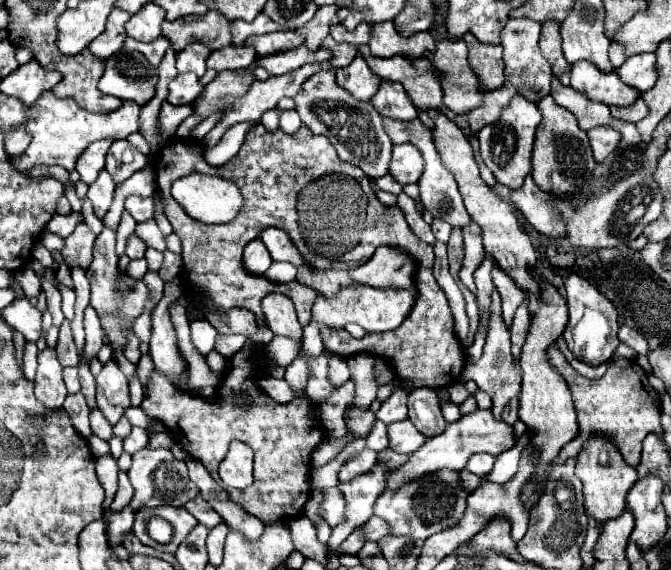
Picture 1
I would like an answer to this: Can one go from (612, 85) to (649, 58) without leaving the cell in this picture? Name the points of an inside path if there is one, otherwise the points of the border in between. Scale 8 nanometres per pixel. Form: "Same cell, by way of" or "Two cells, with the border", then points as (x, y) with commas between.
Two cells, with the border (614, 72), (619, 76), (619, 79), (621, 79), (623, 83), (626, 83), (627, 85), (629, 85), (629, 87), (634, 87), (640, 94)

